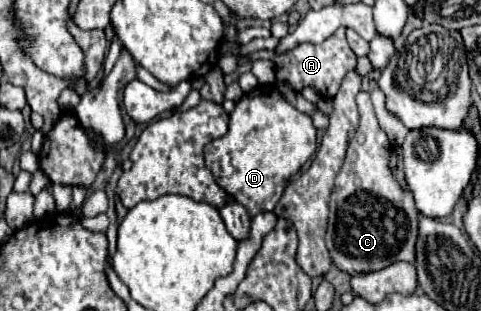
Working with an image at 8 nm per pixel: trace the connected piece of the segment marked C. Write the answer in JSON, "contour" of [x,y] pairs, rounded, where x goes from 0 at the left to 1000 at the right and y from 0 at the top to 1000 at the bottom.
{"contour":[[[757,293],[744,299],[744,363],[748,363],[748,402],[732,466],[723,466],[715,537],[699,569],[699,601],[686,640],[686,711],[682,711],[682,749],[678,749],[678,794],[686,807],[690,846],[723,884],[790,871],[823,839],[844,839],[861,852],[865,762],[869,762],[869,672],[861,666],[857,621],[848,608],[836,608],[832,588],[819,576],[819,556],[807,531],[815,466],[802,428],[786,402],[769,305]]]}

